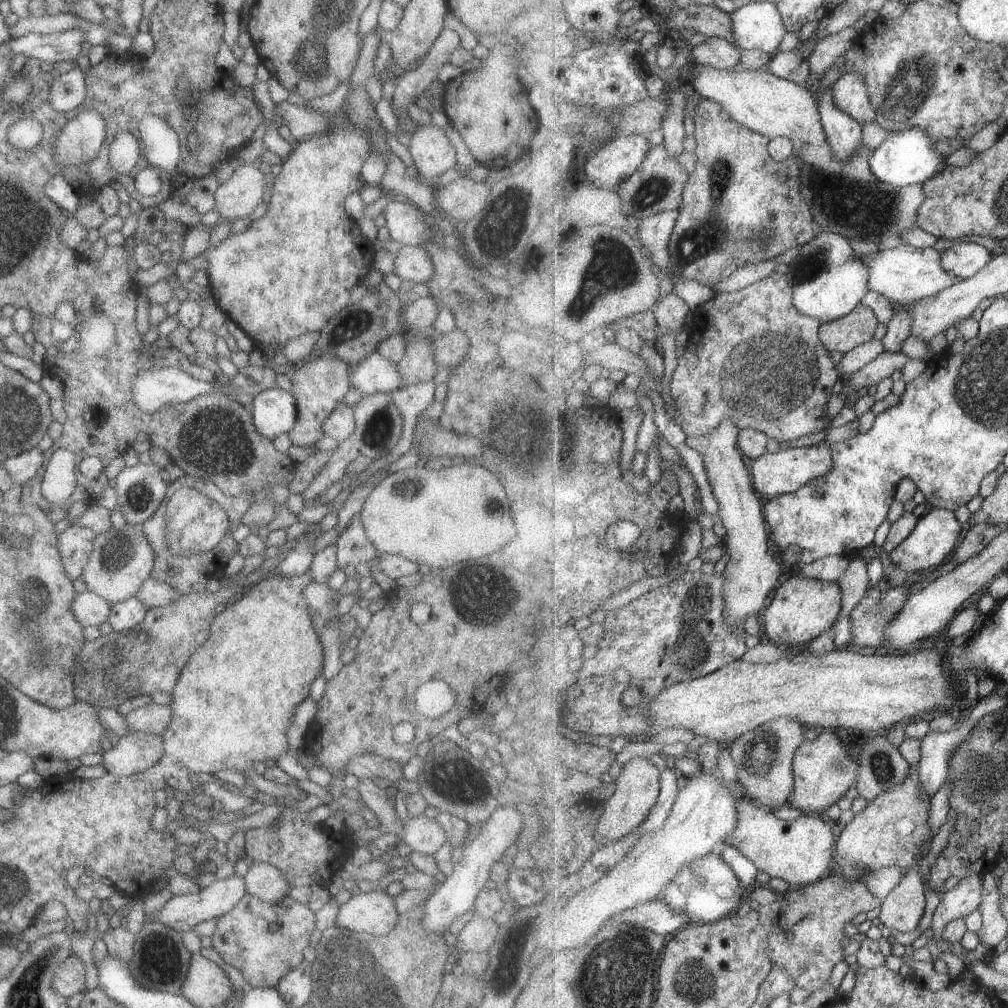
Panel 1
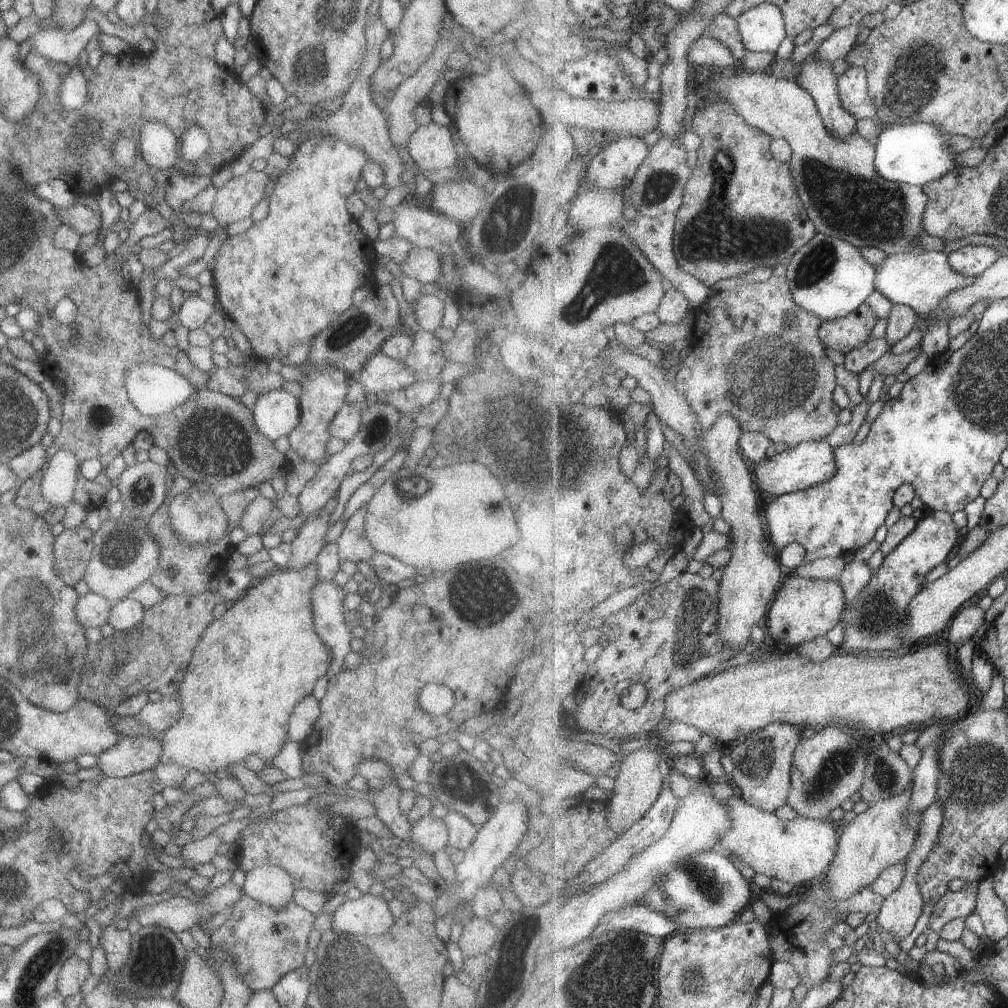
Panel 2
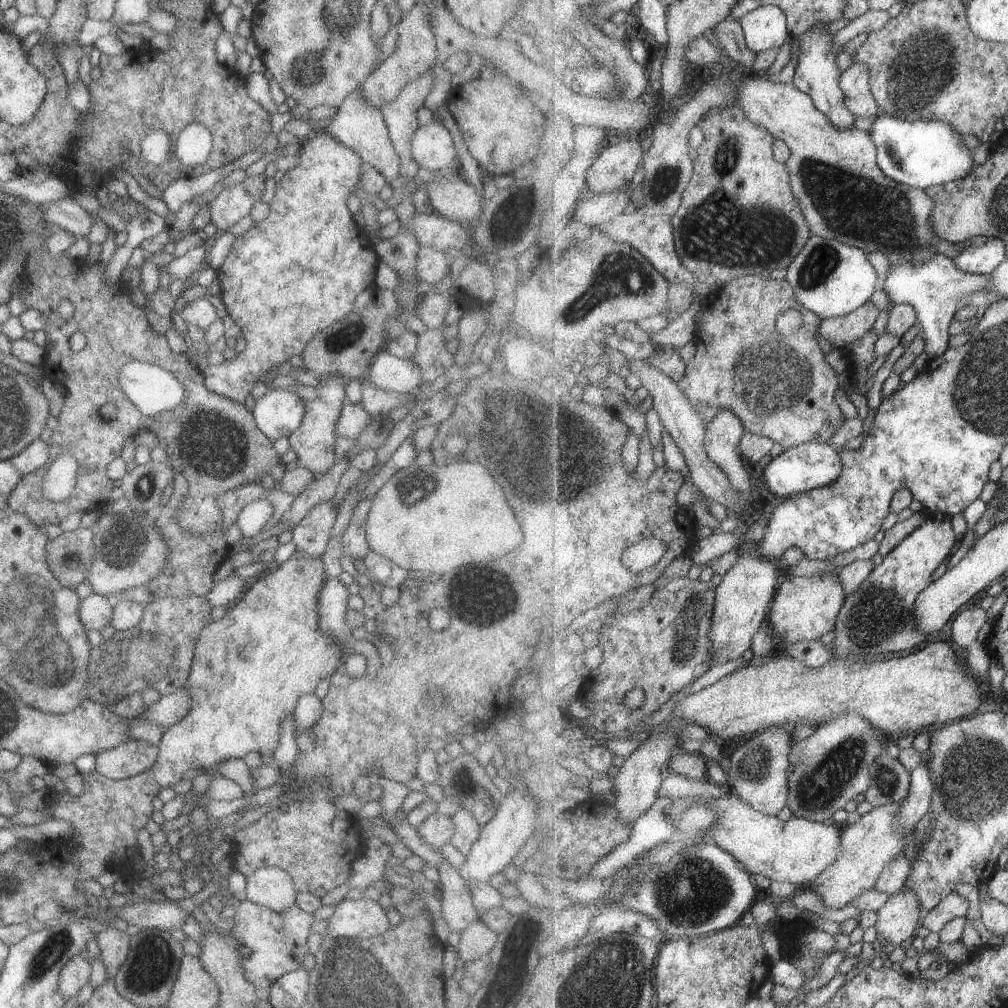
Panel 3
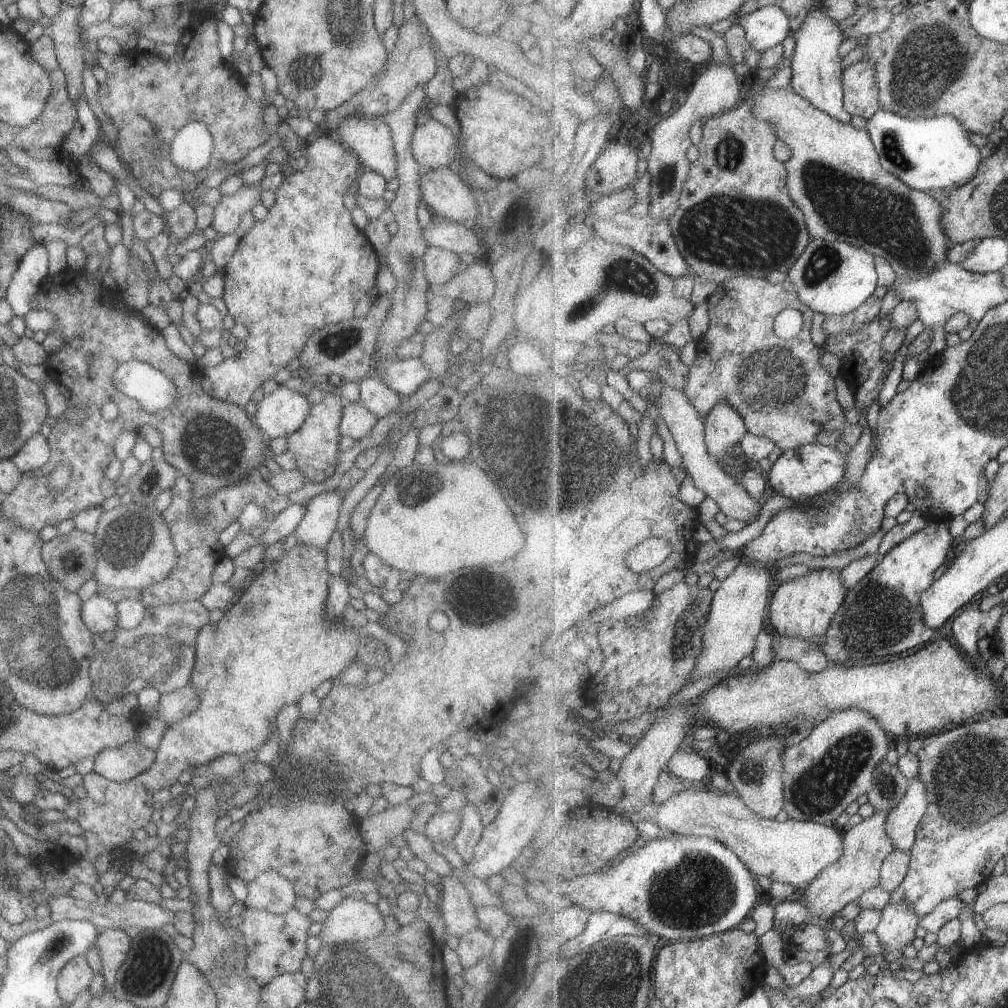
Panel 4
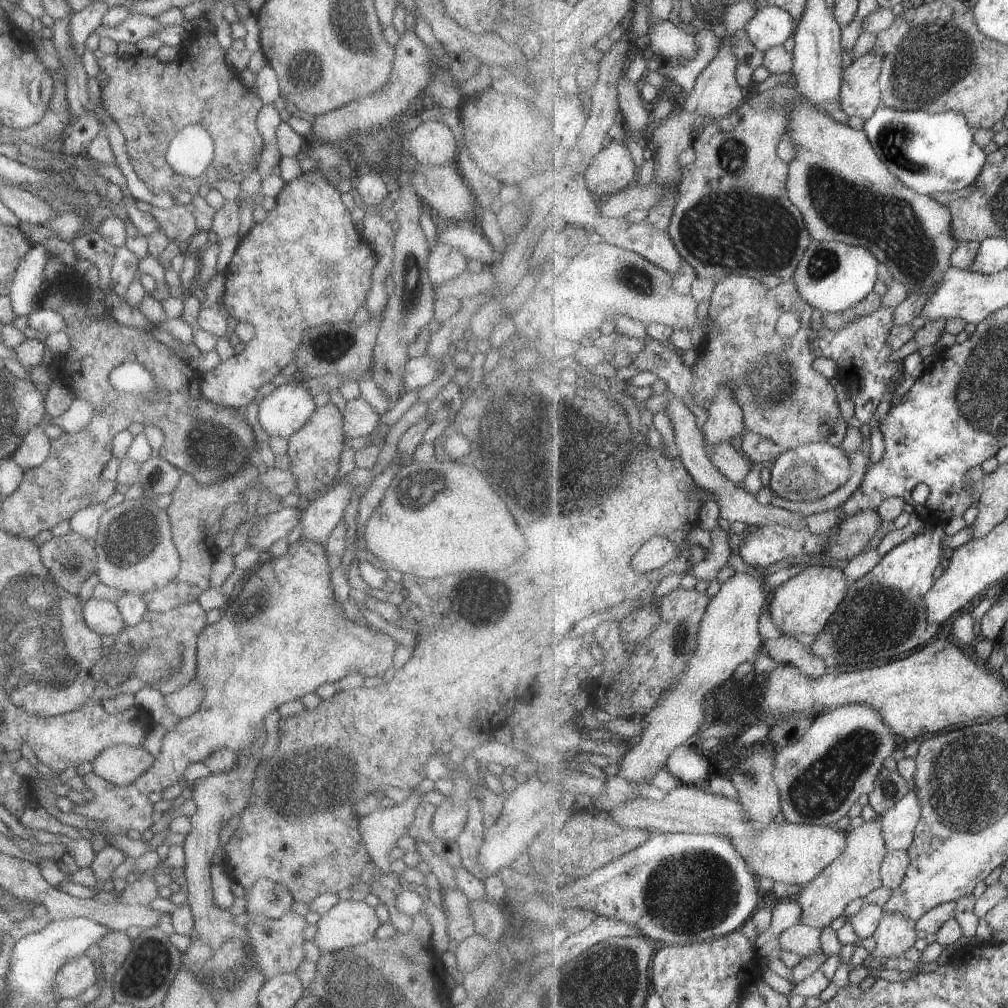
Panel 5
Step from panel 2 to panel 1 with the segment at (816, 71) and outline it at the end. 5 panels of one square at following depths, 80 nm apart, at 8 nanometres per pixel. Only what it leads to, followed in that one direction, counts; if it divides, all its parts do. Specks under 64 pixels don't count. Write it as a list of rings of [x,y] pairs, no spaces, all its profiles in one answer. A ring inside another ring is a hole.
[[[827,87],[817,98],[822,125],[832,144],[834,155],[842,161],[855,154],[864,144],[862,124],[836,107],[832,87]]]

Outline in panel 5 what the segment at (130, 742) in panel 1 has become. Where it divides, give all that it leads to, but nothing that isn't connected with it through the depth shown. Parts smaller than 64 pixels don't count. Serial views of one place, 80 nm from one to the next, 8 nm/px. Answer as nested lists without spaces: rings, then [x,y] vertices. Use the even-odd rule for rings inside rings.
[[[113,745],[92,760],[92,773],[112,785],[127,786],[151,766],[153,759],[141,745]]]

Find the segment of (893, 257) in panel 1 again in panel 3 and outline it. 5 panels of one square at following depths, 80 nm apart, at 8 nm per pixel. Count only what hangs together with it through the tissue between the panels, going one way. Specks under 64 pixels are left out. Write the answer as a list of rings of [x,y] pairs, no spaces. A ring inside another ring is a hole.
[[[937,253],[931,257],[922,267],[906,265],[891,265],[889,276],[880,285],[884,288],[897,306],[909,304],[917,311],[918,322],[922,324],[921,335],[926,338],[926,354],[929,358],[943,356],[949,348],[949,326],[957,310],[972,306],[976,310],[976,318],[990,309],[990,306],[999,302],[1004,297],[999,291],[990,291],[991,275],[973,274],[961,270],[951,257],[943,253]]]

